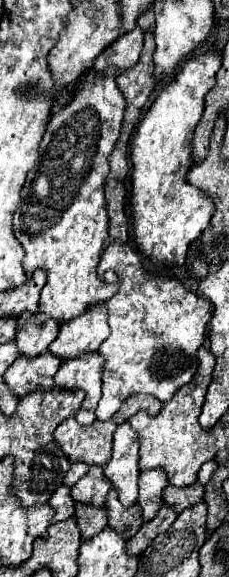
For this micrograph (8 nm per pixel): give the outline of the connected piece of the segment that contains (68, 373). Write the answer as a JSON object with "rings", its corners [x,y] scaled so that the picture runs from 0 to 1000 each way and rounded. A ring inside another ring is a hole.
{"rings":[[[415,608],[406,615],[362,612],[328,622],[293,622],[240,650],[249,671],[345,671],[371,678],[371,692],[328,723],[354,737],[389,737],[415,730],[415,705],[441,692],[450,633],[459,619],[432,608]]]}

